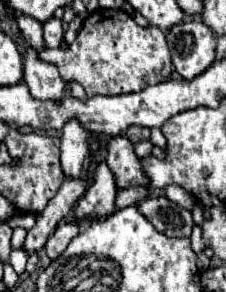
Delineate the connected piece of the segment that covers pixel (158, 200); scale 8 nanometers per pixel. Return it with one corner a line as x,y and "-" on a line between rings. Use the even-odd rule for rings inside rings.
165,196
147,198
137,204
137,210
165,236
171,236
171,238
191,236
191,230
193,230
191,212
167,200

